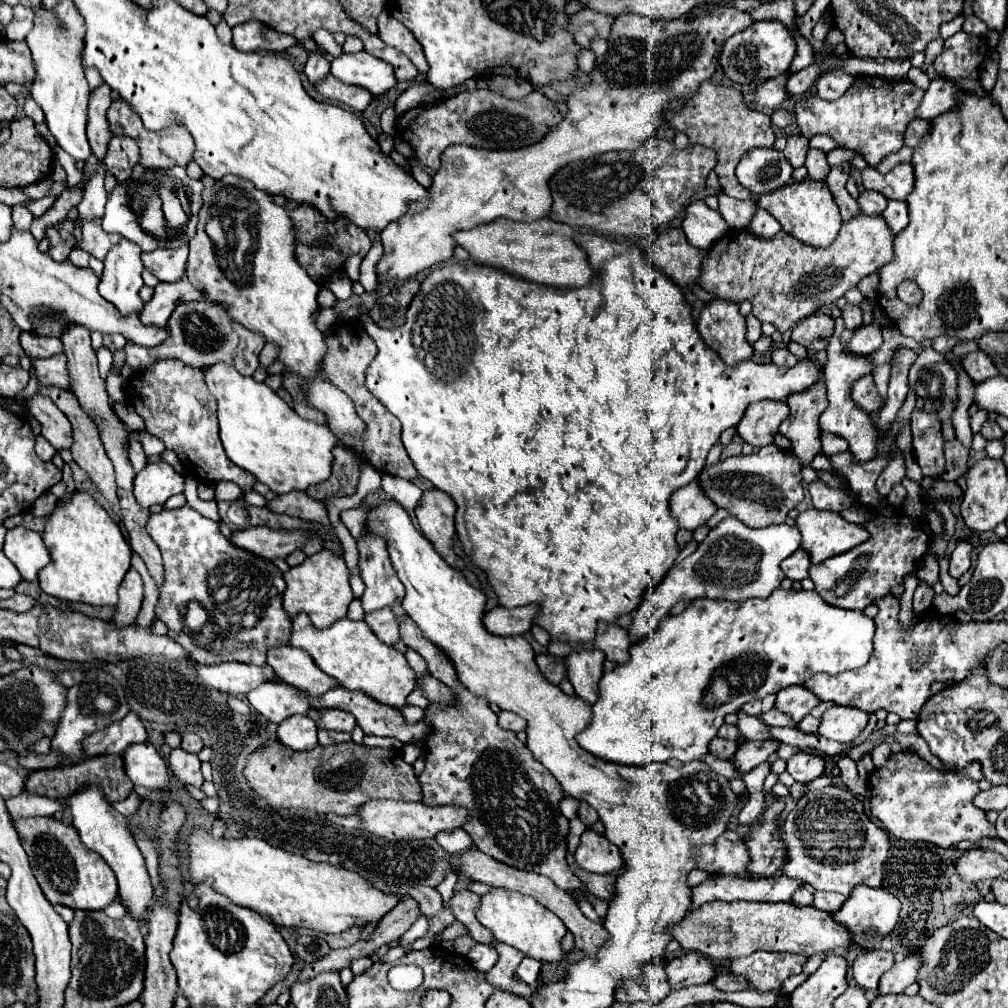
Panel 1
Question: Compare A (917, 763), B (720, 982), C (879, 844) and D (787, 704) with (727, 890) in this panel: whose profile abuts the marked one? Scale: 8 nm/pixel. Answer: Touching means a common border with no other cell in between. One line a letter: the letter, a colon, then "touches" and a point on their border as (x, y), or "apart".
A: apart
B: apart
C: touches (793, 878)
D: apart

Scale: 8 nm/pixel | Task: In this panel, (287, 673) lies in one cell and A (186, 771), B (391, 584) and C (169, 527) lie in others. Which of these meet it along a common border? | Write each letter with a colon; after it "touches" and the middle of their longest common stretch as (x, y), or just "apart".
A: apart
B: apart
C: touches (273, 646)

